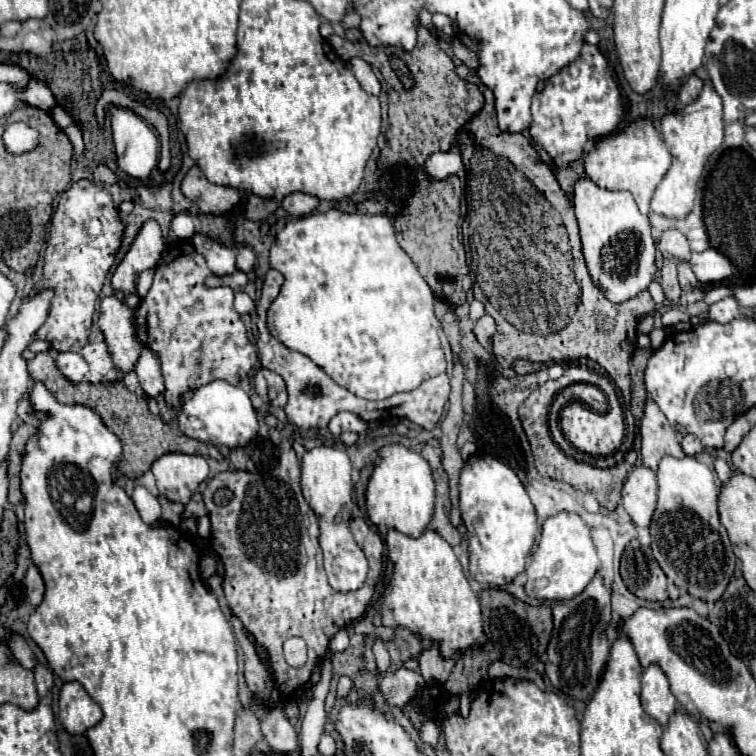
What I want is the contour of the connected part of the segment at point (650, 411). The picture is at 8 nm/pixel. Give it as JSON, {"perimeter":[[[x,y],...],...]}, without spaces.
{"perimeter":[[[648,400],[644,418],[640,424],[640,436],[642,436],[642,462],[646,468],[654,470],[658,468],[658,462],[662,456],[674,456],[684,458],[684,450],[678,442],[676,430],[666,422],[666,416],[660,412],[660,408]]]}

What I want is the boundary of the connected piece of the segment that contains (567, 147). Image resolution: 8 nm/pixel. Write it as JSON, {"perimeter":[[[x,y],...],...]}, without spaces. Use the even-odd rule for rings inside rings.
{"perimeter":[[[584,44],[580,56],[548,78],[546,88],[532,98],[534,122],[530,126],[530,136],[536,146],[550,154],[558,168],[568,168],[584,156],[584,148],[590,140],[614,132],[622,116],[624,100],[608,68],[608,60],[602,56],[598,46]]]}

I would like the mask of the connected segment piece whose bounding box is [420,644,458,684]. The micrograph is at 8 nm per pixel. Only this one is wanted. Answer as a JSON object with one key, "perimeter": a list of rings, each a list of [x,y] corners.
{"perimeter":[[[434,644],[432,648],[424,650],[422,656],[420,656],[420,672],[424,676],[424,680],[430,684],[430,682],[440,682],[444,684],[450,670],[454,668],[454,662],[458,660],[458,656],[450,658],[450,660],[444,660],[442,656],[438,656],[438,644]]]}

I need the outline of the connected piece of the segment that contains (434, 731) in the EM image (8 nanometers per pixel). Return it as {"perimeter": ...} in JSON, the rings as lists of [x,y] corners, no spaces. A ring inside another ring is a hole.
{"perimeter":[[[426,721],[423,723],[424,725],[419,729],[420,739],[425,744],[431,744],[431,746],[435,747],[438,742],[438,726],[434,721]]]}

